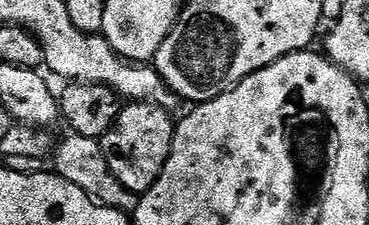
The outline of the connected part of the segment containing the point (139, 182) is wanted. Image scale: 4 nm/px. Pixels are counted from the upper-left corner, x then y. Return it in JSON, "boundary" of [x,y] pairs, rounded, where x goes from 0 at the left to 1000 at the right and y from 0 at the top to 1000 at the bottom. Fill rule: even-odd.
{"boundary":[[[412,449],[341,453],[306,569],[271,622],[290,733],[301,733],[301,769],[312,769],[312,787],[322,787],[322,804],[333,804],[333,822],[344,822],[344,840],[355,840],[374,876],[420,822],[463,680],[474,529],[458,511],[466,507],[450,480]]]}

